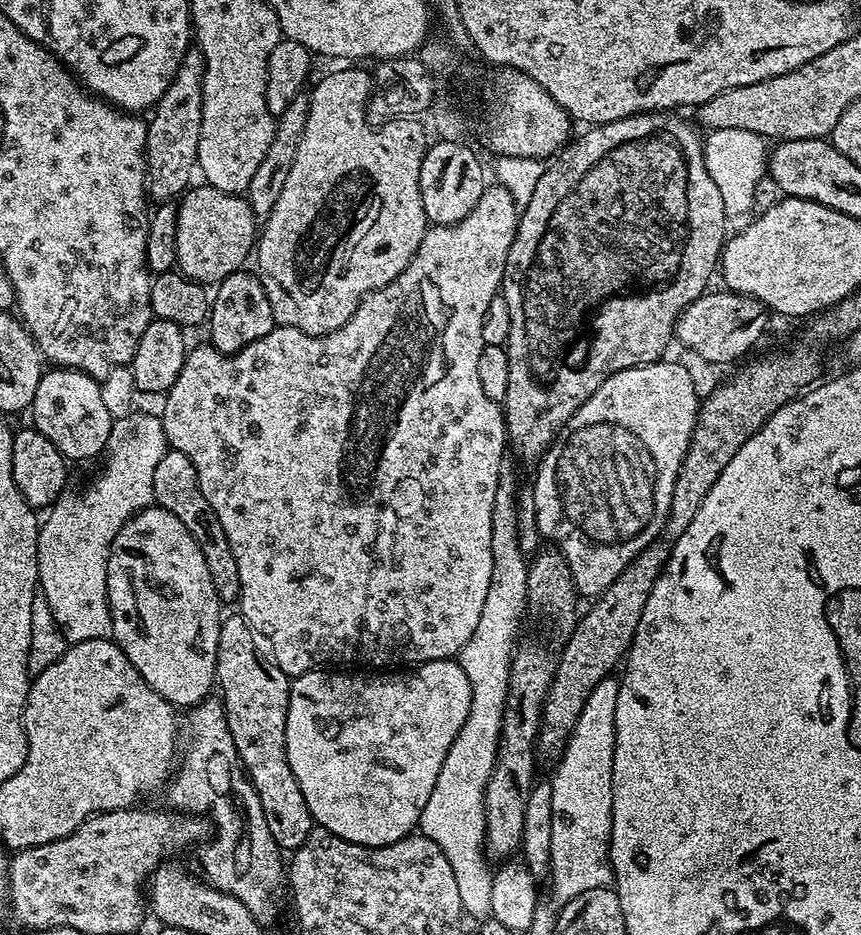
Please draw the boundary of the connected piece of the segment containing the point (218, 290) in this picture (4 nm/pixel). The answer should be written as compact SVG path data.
M241 270L230 274L215 285L206 321L206 328L212 331L210 337L212 347L225 354L231 354L250 342L270 334L275 327L277 322L270 310L270 298L266 298L266 290L259 275L252 273L251 276L248 270Z

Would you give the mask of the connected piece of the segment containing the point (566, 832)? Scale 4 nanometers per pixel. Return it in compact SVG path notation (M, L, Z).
M620 680L598 682L570 734L564 753L555 765L552 782L554 830L550 830L552 892L567 902L586 890L607 888L613 883L612 855L612 771L614 770L614 710Z

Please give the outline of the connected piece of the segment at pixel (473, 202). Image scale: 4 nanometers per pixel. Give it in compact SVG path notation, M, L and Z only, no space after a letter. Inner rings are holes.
M437 139L429 147L422 158L420 167L420 193L422 194L422 210L426 210L429 225L456 224L474 206L478 206L478 198L482 198L486 187L484 168L480 160L459 139Z

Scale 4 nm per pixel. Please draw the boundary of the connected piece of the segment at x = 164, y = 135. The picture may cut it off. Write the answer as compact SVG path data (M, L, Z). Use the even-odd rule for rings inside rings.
M189 47L170 86L166 86L166 94L162 94L162 98L151 113L152 120L147 121L148 195L153 201L171 201L179 197L193 183L192 172L194 176L194 169L198 164L196 155L202 130L203 81L204 55L200 53L198 47Z

